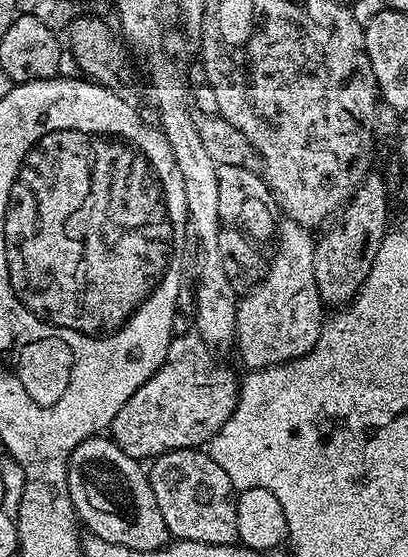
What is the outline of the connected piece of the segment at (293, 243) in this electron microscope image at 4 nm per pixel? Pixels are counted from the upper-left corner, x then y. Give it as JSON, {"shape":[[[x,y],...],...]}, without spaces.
{"shape":[[[283,220],[277,226],[277,239],[279,238],[279,247],[275,250],[275,255],[270,255],[269,265],[267,267],[267,274],[261,280],[261,284],[257,284],[249,293],[242,295],[238,299],[235,308],[235,336],[237,339],[237,347],[239,346],[239,354],[243,357],[243,362],[247,365],[248,371],[264,370],[266,366],[282,366],[284,362],[292,362],[295,358],[303,358],[311,349],[317,344],[317,340],[323,331],[323,323],[325,321],[325,303],[321,300],[321,296],[317,292],[317,276],[313,268],[313,252],[315,251],[316,239],[311,238],[312,231],[306,226],[297,224],[290,220]]]}

